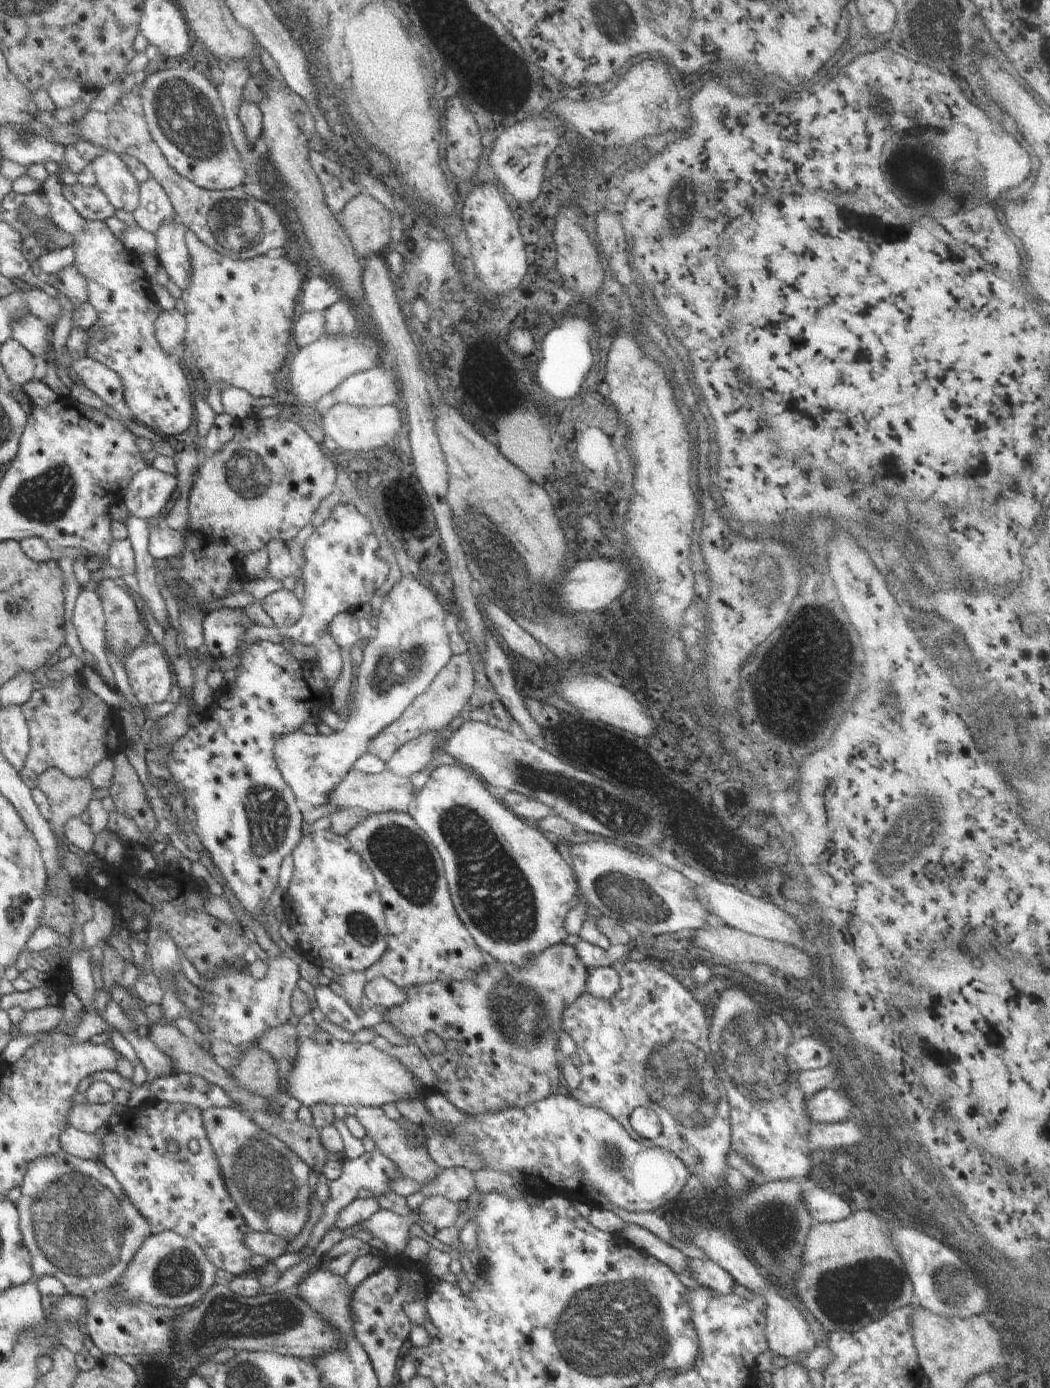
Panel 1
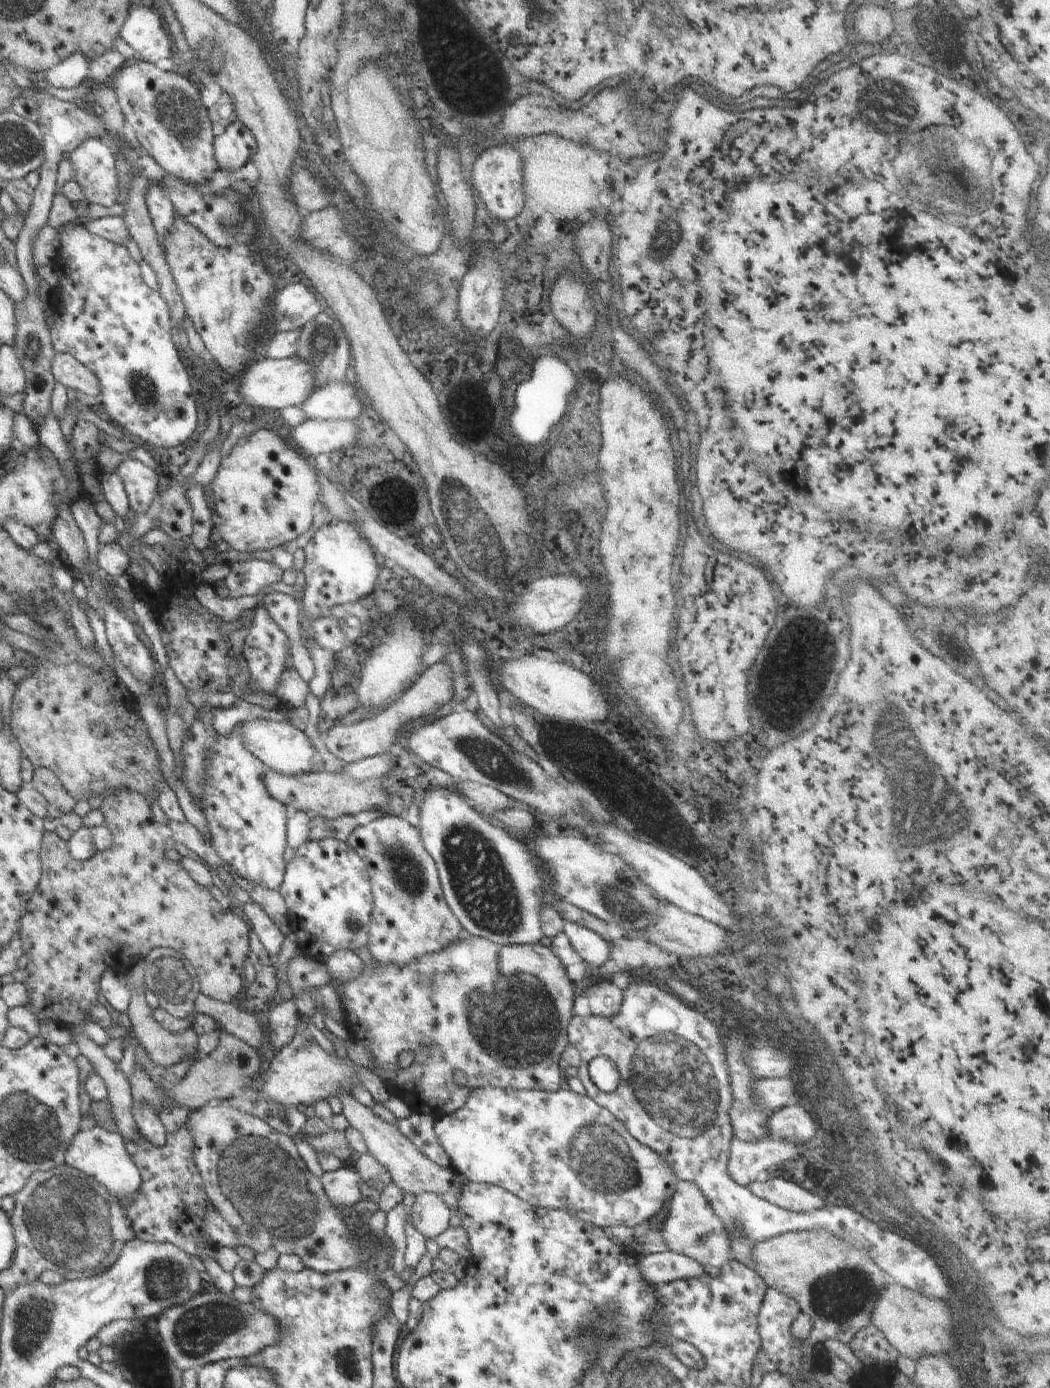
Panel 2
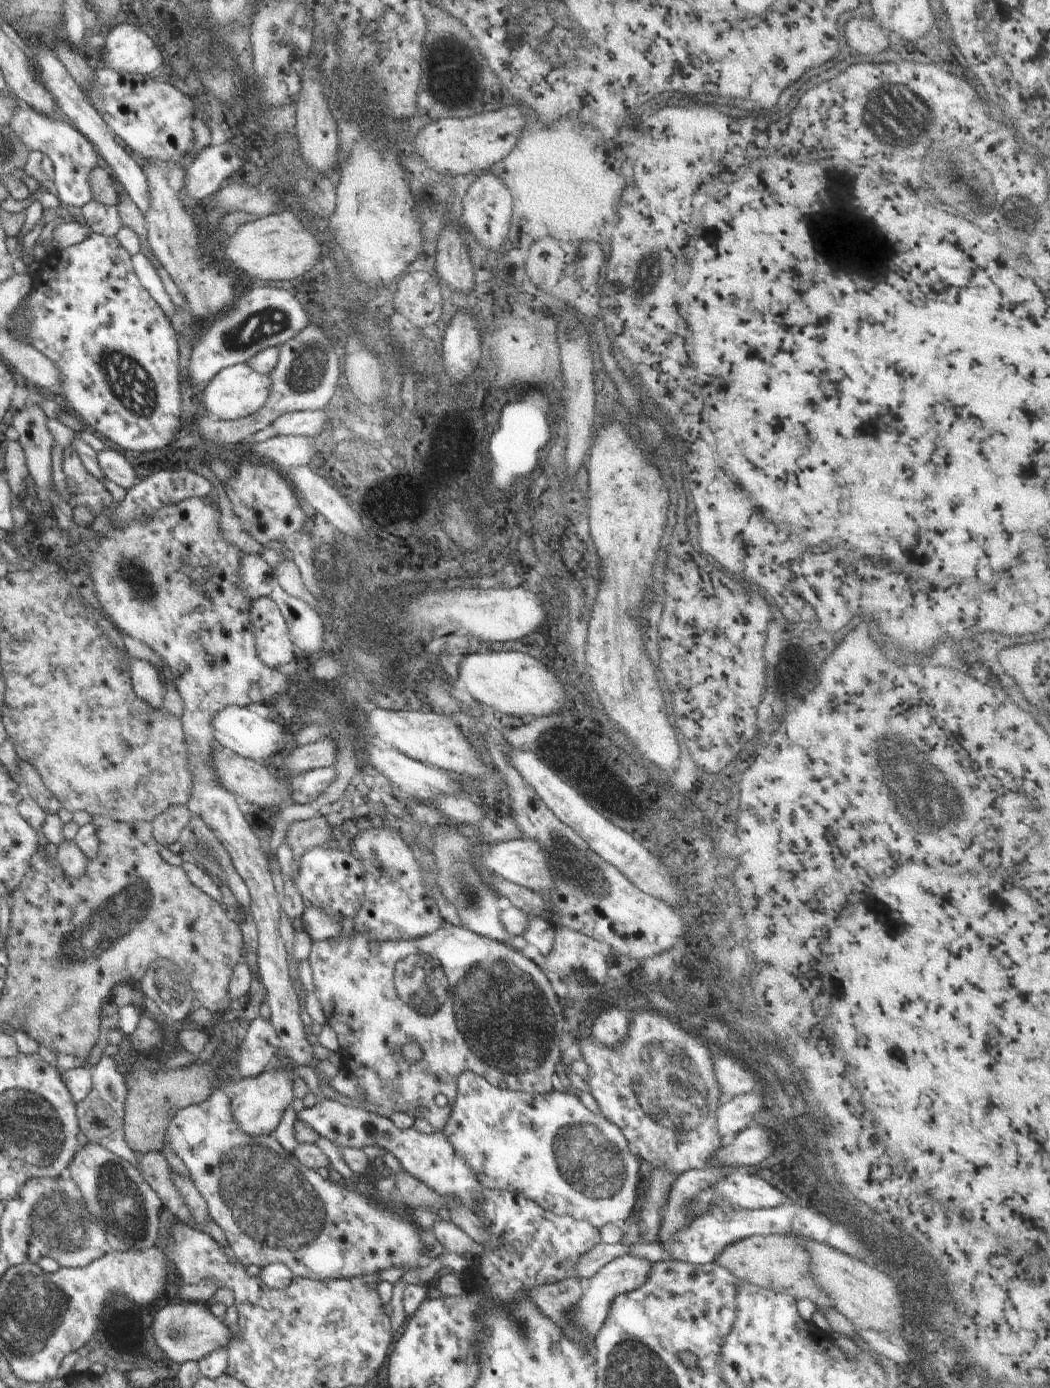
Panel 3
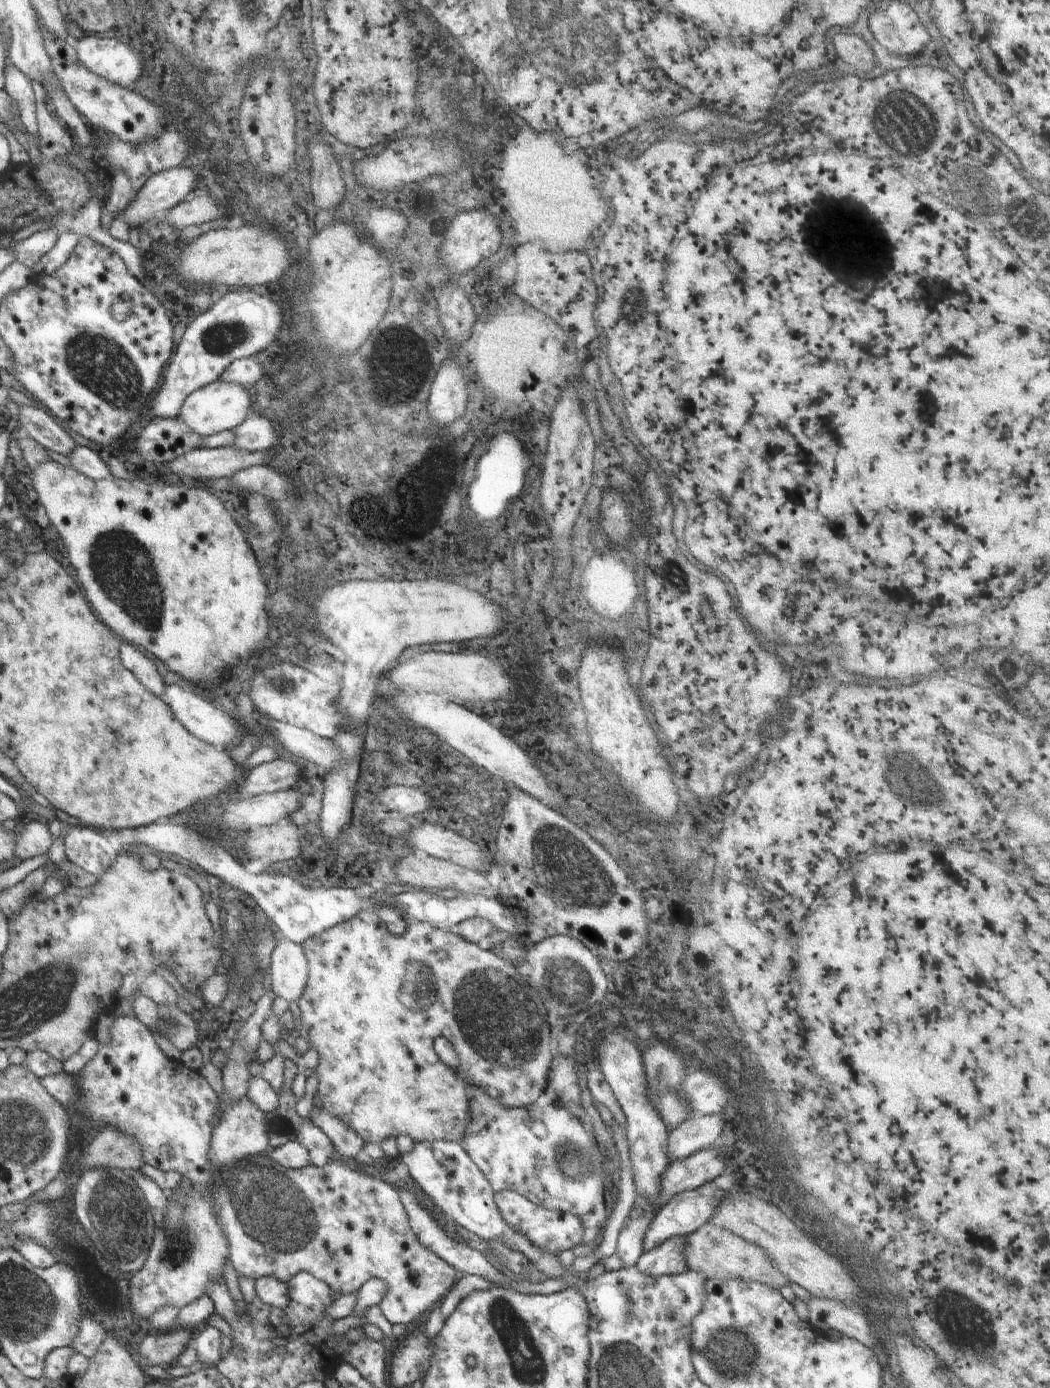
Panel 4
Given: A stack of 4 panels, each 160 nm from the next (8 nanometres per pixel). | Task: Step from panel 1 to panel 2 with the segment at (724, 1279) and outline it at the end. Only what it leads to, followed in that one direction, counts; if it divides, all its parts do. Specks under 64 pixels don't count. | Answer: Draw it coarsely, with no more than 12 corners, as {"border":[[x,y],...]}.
{"border":[[674,1251],[638,1256],[653,1286],[707,1274],[702,1263]]}

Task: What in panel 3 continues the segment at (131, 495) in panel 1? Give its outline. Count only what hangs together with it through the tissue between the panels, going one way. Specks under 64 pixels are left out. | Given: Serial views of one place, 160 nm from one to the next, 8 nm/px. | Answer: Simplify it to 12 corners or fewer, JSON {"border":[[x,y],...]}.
{"border":[[102,451],[97,459],[106,478],[127,491],[141,479],[126,457]]}

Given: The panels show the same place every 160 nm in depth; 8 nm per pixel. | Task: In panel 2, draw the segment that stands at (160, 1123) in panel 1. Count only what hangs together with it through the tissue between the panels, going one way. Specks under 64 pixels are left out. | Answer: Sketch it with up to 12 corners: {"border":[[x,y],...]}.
{"border":[[186,1122],[155,1146],[124,1142],[142,1179],[136,1238],[216,1256]]}

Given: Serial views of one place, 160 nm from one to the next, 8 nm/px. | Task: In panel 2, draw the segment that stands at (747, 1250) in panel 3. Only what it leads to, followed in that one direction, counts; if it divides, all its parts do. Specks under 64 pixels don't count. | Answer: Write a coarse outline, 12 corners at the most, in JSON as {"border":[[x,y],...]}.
{"border":[[826,1229],[754,1243],[812,1346],[870,1326],[890,1278]]}

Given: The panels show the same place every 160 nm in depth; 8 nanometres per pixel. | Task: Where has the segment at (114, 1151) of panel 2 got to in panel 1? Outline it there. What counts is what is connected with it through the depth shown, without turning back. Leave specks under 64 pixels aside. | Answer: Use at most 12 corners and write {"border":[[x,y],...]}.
{"border":[[68,1125],[59,1134],[62,1149],[79,1159],[98,1161],[101,1135]]}

